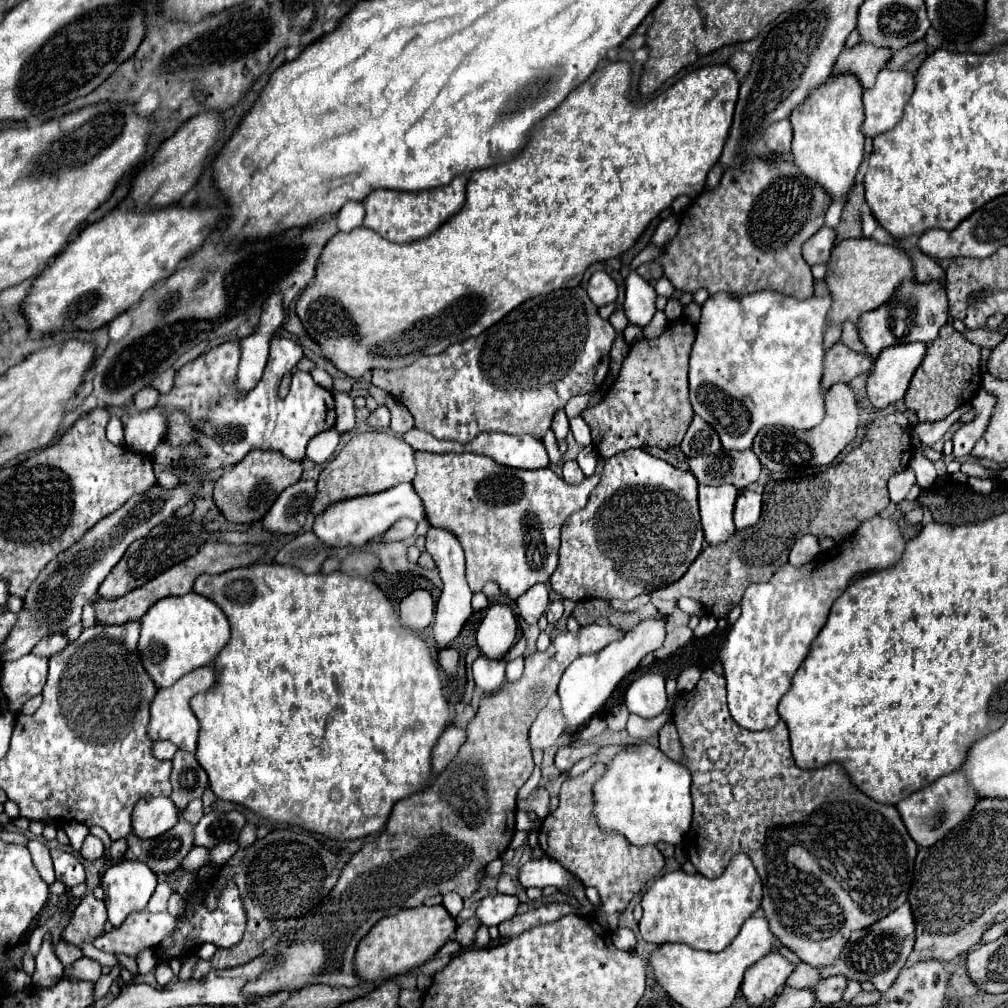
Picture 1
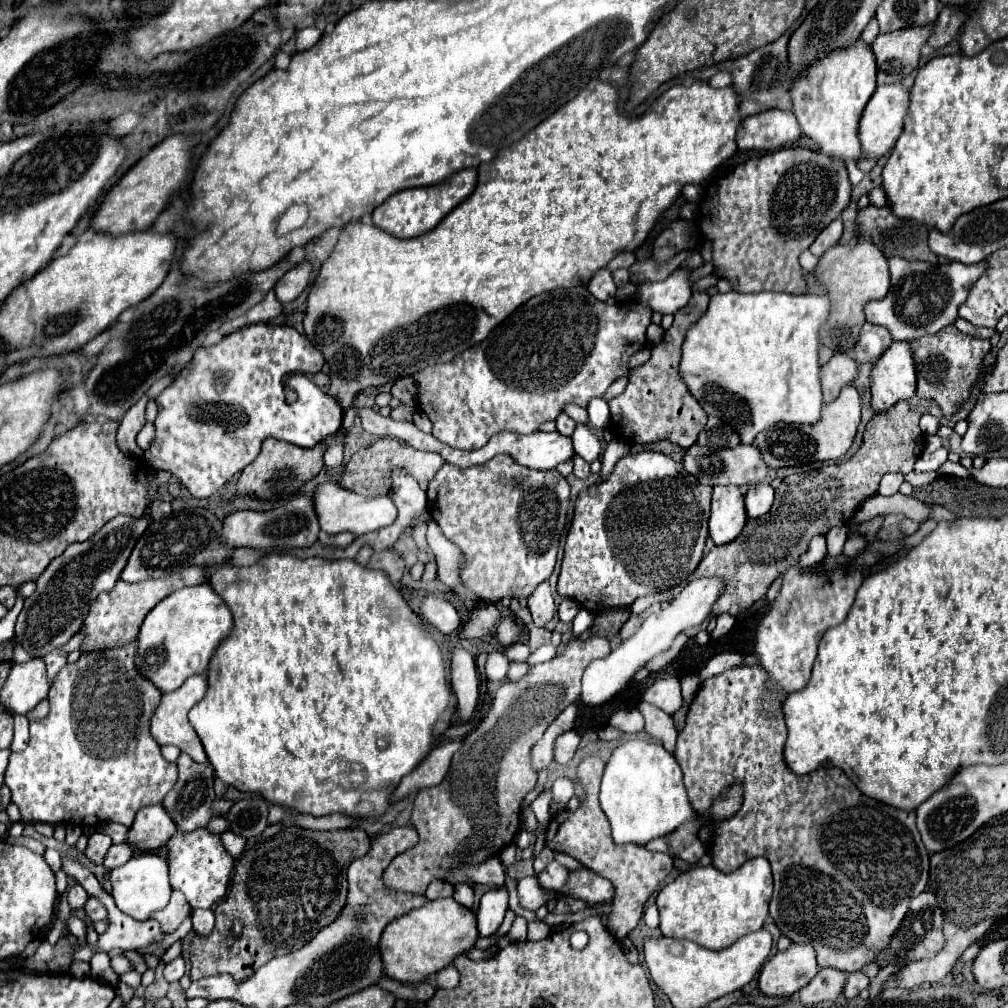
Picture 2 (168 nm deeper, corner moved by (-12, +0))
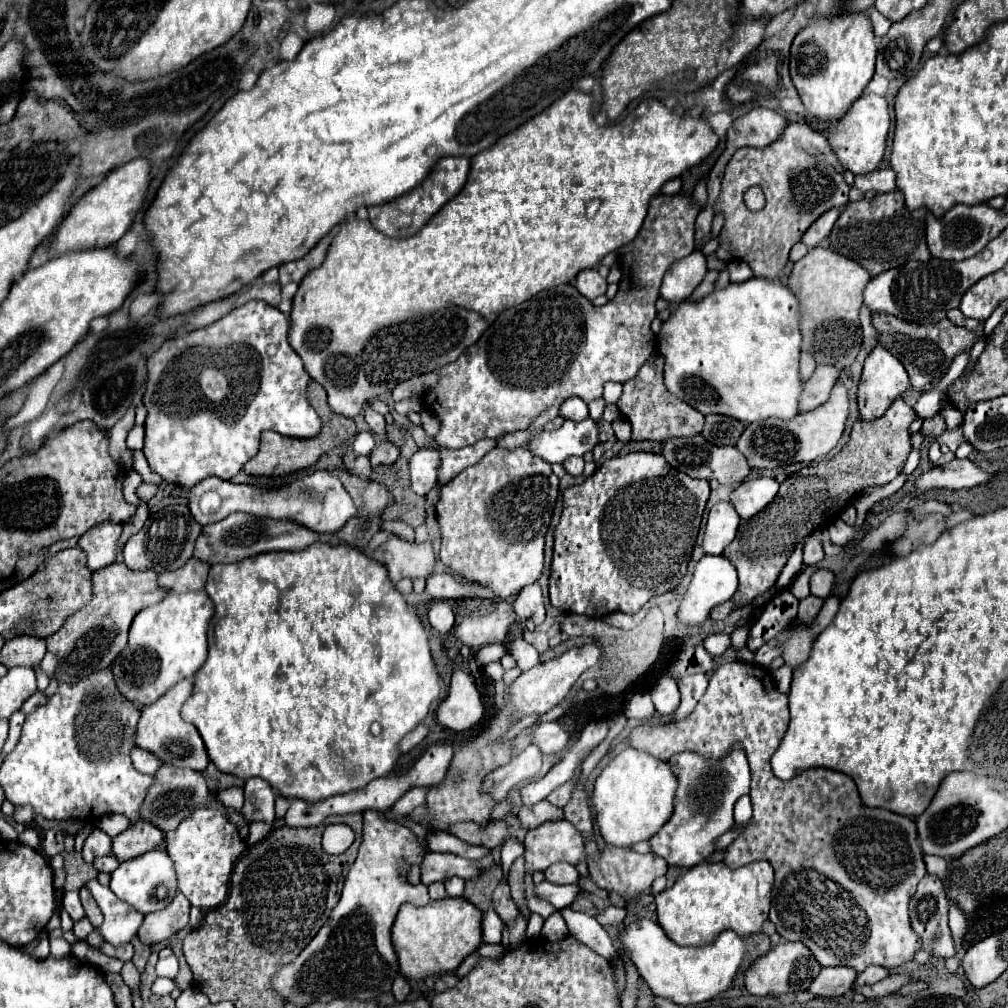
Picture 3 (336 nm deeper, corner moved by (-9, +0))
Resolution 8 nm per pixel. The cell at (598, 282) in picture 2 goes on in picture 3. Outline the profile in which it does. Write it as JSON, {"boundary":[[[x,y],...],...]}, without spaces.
{"boundary":[[[582,270],[576,276],[576,288],[582,292],[588,300],[594,300],[602,294],[606,294],[606,280],[598,274],[598,270]]]}

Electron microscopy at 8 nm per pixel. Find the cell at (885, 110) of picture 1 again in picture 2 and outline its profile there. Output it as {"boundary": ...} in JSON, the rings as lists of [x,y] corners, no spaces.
{"boundary":[[[883,84],[877,86],[877,90],[873,92],[869,104],[865,106],[865,112],[861,114],[859,120],[859,140],[861,140],[861,158],[881,158],[885,152],[889,152],[897,138],[903,132],[903,120],[907,116],[909,110],[909,92],[901,86],[901,84]]]}

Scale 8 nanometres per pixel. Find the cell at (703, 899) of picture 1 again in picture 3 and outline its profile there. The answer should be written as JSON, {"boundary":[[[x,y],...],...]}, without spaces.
{"boundary":[[[700,862],[682,874],[672,888],[654,896],[658,924],[678,946],[706,946],[712,944],[720,932],[734,930],[740,936],[750,936],[762,930],[770,910],[770,890],[774,870],[770,862],[750,862],[738,870],[724,868],[722,862]]]}

